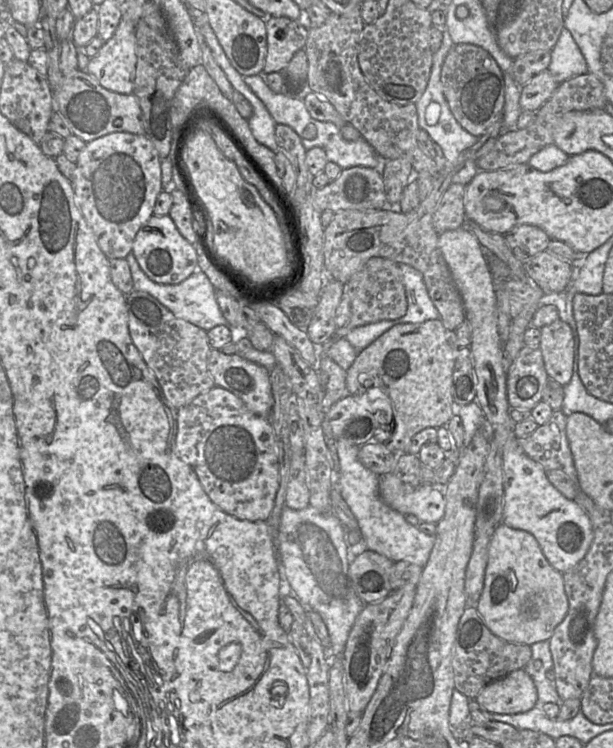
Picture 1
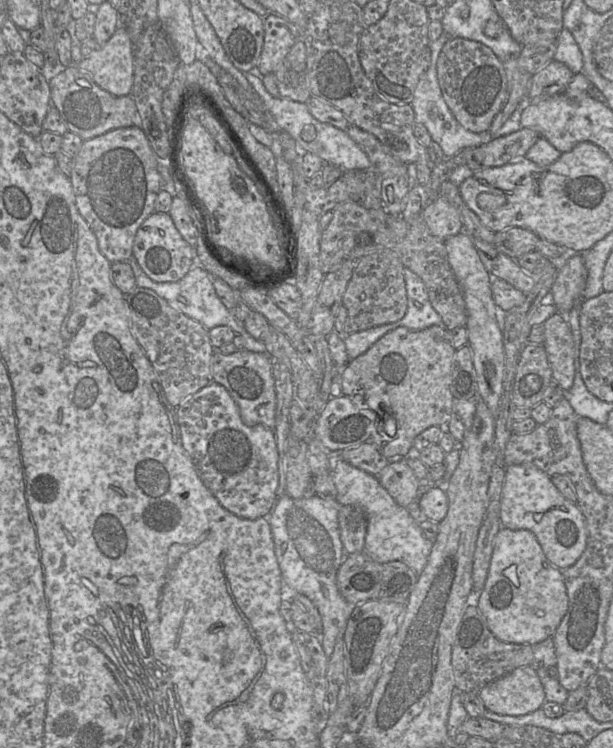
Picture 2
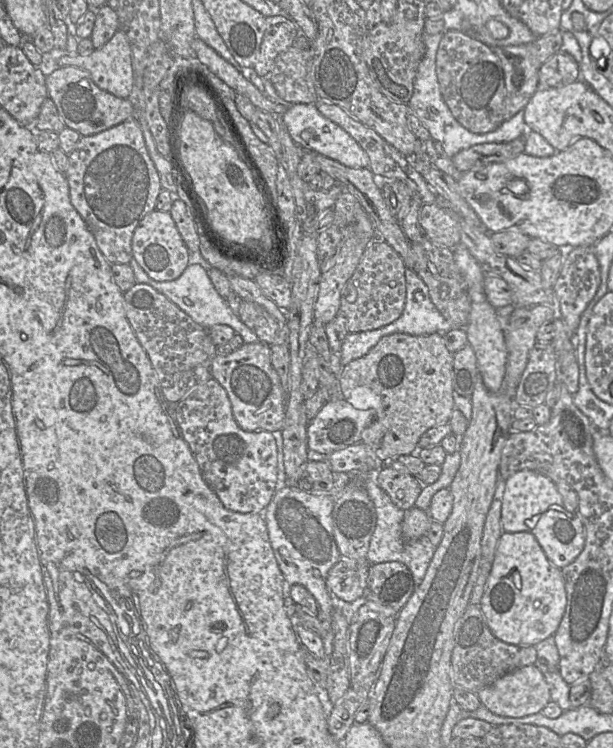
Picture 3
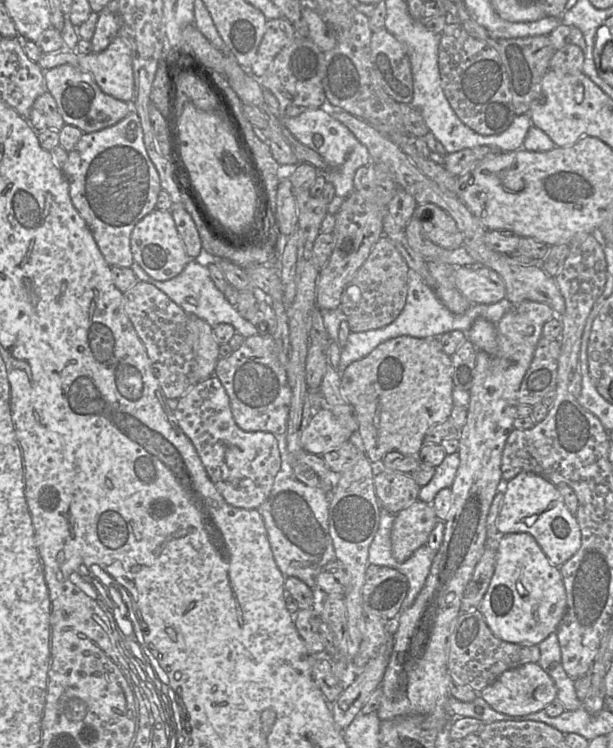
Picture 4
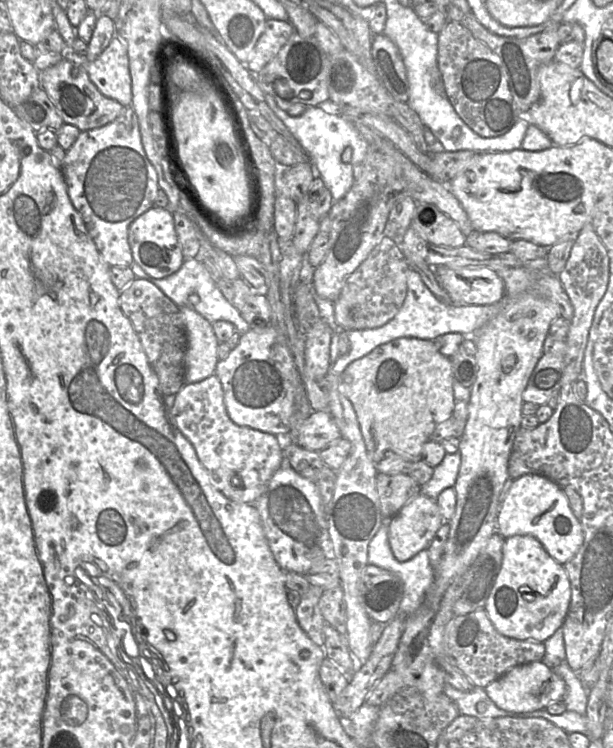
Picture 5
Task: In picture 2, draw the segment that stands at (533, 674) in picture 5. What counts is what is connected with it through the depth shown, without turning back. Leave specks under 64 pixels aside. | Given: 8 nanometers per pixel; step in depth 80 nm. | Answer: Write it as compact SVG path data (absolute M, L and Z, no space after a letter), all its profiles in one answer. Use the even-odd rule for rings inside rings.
M522 666L485 685L478 693L486 709L501 715L526 715L546 702L543 685L531 666Z

